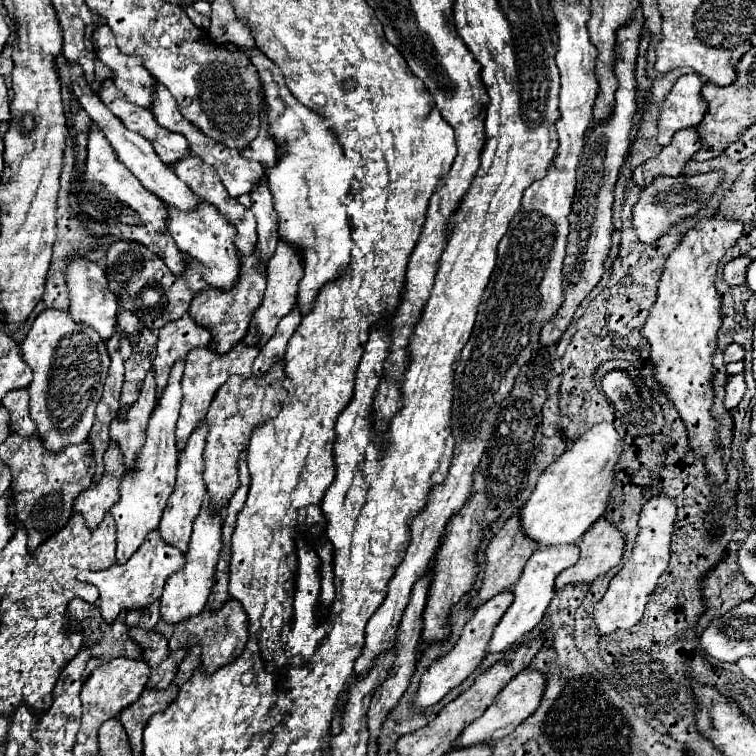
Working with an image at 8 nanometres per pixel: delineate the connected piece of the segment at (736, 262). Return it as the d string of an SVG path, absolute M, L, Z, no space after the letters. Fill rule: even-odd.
M737 257L737 259L733 259L731 263L725 265L723 277L729 283L729 287L745 283L745 271L747 271L747 267L749 267L751 261L753 261L751 257Z

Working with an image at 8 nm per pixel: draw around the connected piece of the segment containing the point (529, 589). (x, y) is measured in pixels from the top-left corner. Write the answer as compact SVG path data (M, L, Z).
M569 543L569 545L563 545L563 547L539 547L529 557L519 581L513 587L515 601L507 609L507 613L503 615L503 619L499 621L499 625L493 631L493 637L489 641L489 653L505 651L511 645L519 643L543 619L547 605L551 603L551 599L555 595L555 579L557 579L557 575L563 569L571 567L575 561L579 561L579 547L575 543Z

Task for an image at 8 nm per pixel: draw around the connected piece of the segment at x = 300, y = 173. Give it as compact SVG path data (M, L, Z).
M255 49L247 51L247 57L259 73L265 91L271 139L275 139L279 151L279 163L267 171L275 211L279 215L277 231L285 243L295 243L295 247L299 247L299 255L303 255L305 275L299 283L297 303L299 311L307 315L315 303L319 287L343 277L355 245L347 233L347 219L341 211L341 195L347 191L345 179L339 177L343 149L337 135L327 127L327 121L291 95L281 69L265 53Z

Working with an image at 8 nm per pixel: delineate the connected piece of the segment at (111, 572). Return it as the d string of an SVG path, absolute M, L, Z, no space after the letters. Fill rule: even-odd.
M153 531L153 533L149 533L147 541L139 547L139 551L135 551L135 555L131 555L131 559L125 565L115 563L113 567L105 569L105 571L85 571L81 575L81 581L91 583L99 589L101 617L107 623L113 623L121 611L145 609L153 601L157 601L163 593L165 581L171 575L175 575L175 571L181 571L183 565L185 565L185 555L179 553L179 549L163 543L159 531Z

